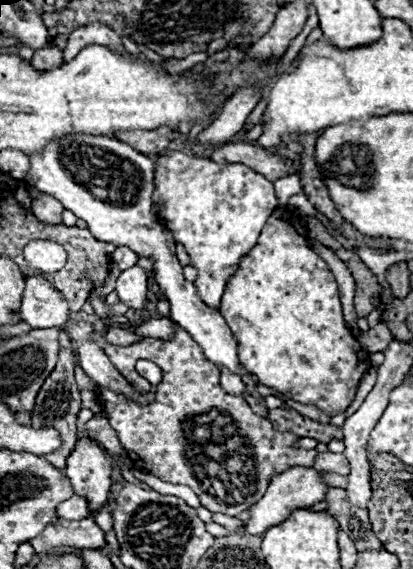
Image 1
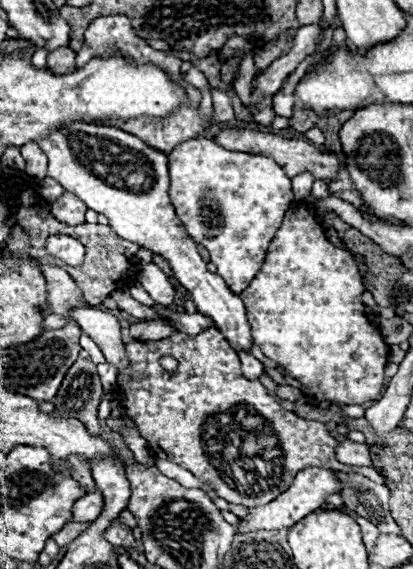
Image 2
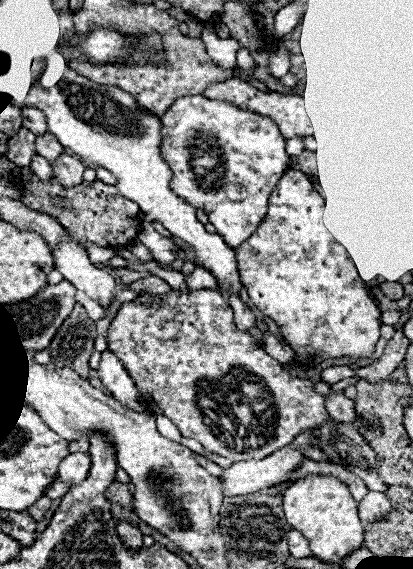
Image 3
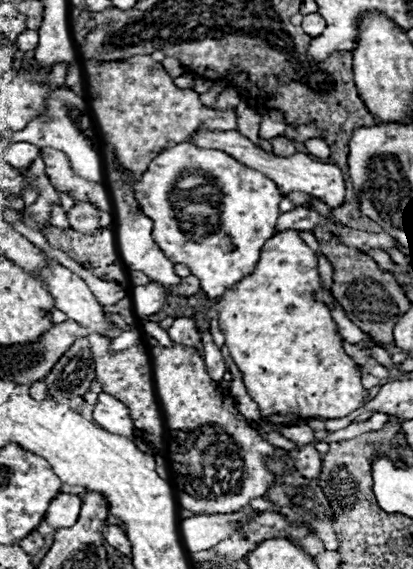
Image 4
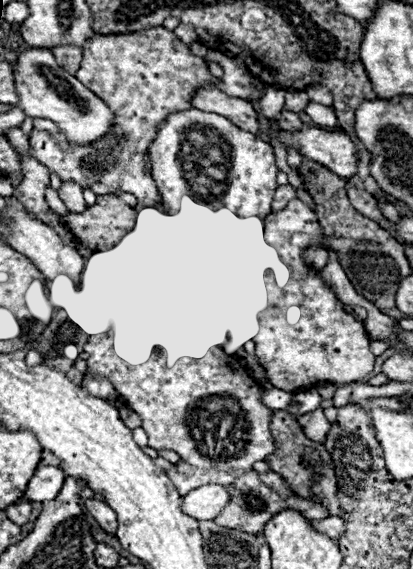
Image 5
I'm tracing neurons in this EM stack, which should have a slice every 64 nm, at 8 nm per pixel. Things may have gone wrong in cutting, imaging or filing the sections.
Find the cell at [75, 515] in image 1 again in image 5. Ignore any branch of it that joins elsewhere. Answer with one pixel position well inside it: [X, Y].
[48, 482]

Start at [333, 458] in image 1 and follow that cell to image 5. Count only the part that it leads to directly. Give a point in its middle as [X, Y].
[317, 427]

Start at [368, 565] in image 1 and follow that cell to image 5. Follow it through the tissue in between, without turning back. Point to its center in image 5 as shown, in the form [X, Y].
[334, 525]

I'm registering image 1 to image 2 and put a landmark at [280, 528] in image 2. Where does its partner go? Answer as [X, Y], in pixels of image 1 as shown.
[256, 538]

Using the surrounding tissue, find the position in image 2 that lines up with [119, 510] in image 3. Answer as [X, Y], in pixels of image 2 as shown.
[128, 556]

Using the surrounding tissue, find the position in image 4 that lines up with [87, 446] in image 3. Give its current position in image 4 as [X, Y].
[83, 484]

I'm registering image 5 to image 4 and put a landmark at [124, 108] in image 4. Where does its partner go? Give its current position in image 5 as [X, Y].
[139, 73]

